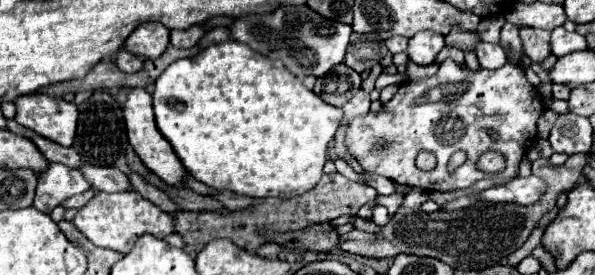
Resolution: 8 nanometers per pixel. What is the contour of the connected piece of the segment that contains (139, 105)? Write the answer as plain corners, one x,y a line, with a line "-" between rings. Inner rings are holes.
134,87
128,89
126,93
126,103
124,103
124,121
126,121
126,131
128,131
128,141
134,147
136,155
142,159
142,163
154,171
164,183
168,185
182,185
182,177
186,175
186,169
182,167
180,159
172,151
170,143
164,139
164,135
158,131
154,123
154,111
152,111
152,95
146,89

